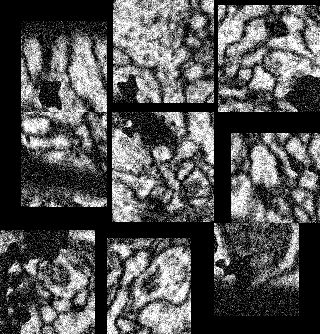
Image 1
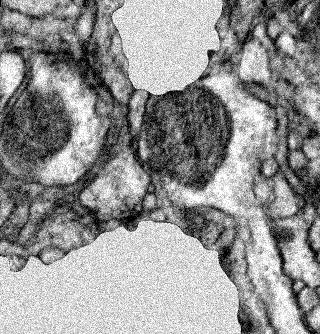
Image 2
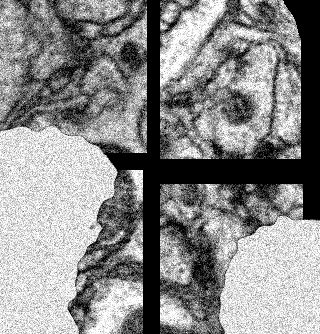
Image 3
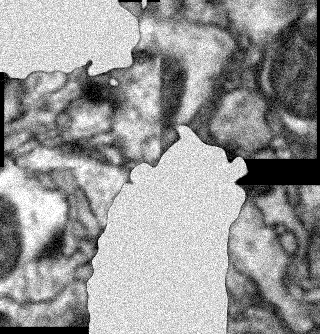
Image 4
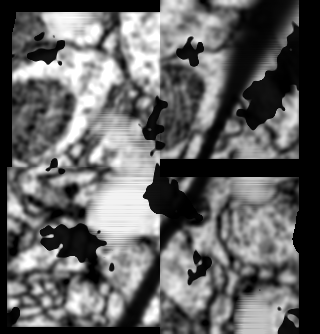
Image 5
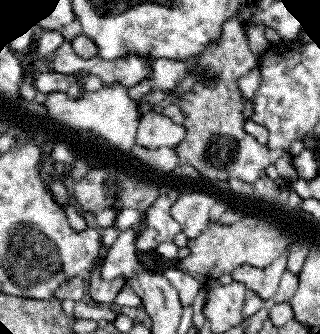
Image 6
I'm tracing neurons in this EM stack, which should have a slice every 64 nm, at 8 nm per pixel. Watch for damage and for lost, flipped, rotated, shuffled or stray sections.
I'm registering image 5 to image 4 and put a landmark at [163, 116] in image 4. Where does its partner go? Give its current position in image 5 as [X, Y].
[44, 134]

